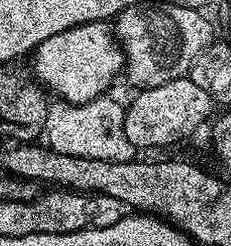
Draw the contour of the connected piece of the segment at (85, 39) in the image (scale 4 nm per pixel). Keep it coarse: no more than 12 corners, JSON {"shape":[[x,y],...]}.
{"shape":[[113,25],[46,38],[35,79],[65,104],[109,91],[125,71]]}

